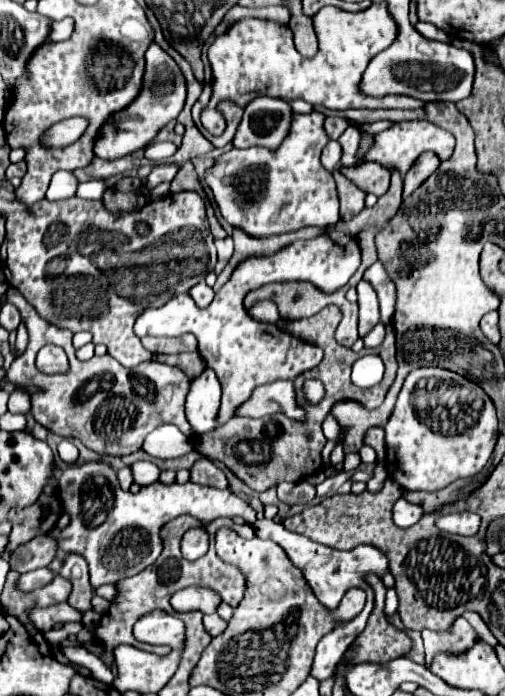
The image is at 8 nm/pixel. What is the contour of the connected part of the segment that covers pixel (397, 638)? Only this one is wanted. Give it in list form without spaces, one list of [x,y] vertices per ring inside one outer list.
[[[369,573],[369,575],[365,575],[365,581],[367,581],[367,583],[371,585],[371,589],[375,591],[375,609],[373,609],[373,613],[371,613],[371,617],[369,617],[369,621],[367,621],[365,631],[353,641],[353,645],[351,645],[349,651],[343,655],[343,659],[339,661],[339,665],[351,667],[351,665],[359,665],[359,663],[387,663],[387,661],[393,661],[395,657],[383,657],[383,655],[399,655],[399,657],[405,657],[405,655],[413,649],[413,639],[411,639],[407,633],[399,631],[399,629],[387,619],[387,615],[385,615],[385,611],[383,611],[385,585],[383,585],[381,577],[379,577],[379,575],[375,577],[375,573]]]

